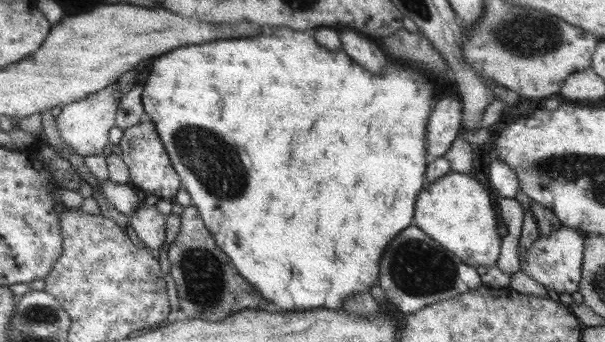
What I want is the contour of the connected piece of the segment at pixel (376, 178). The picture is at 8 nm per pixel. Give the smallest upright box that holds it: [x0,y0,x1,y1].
[142,27,437,311]

